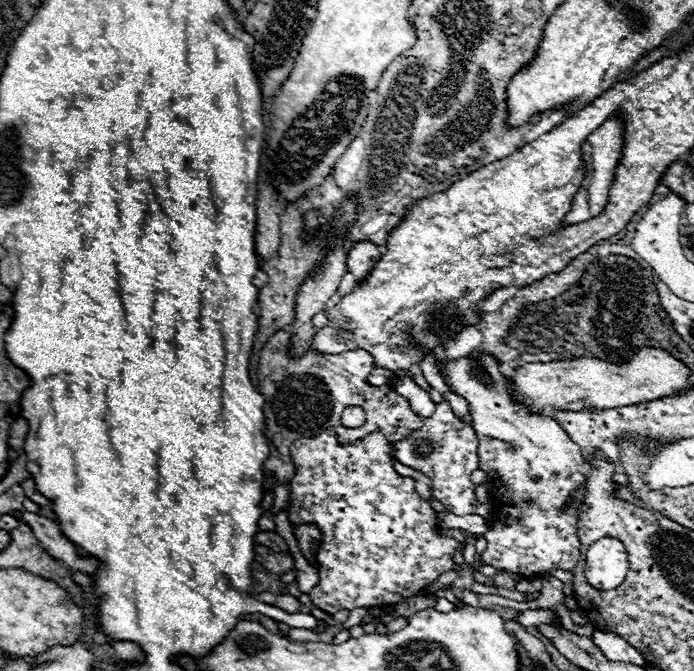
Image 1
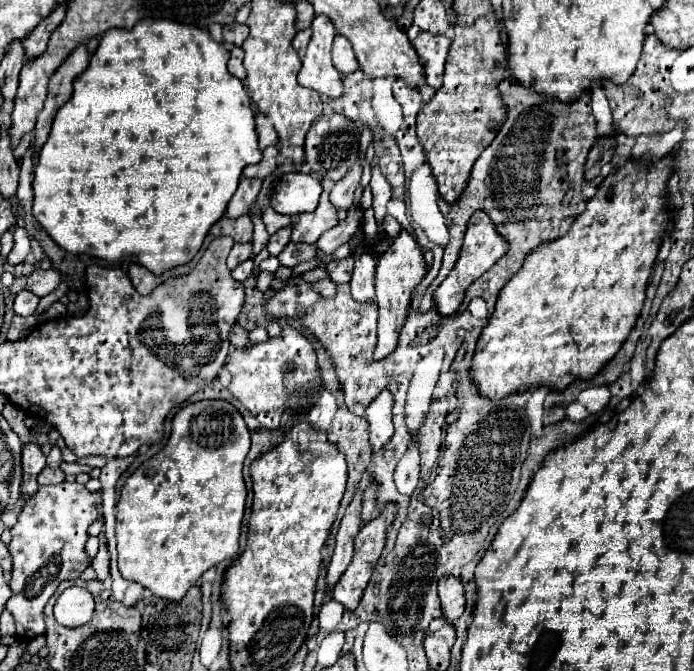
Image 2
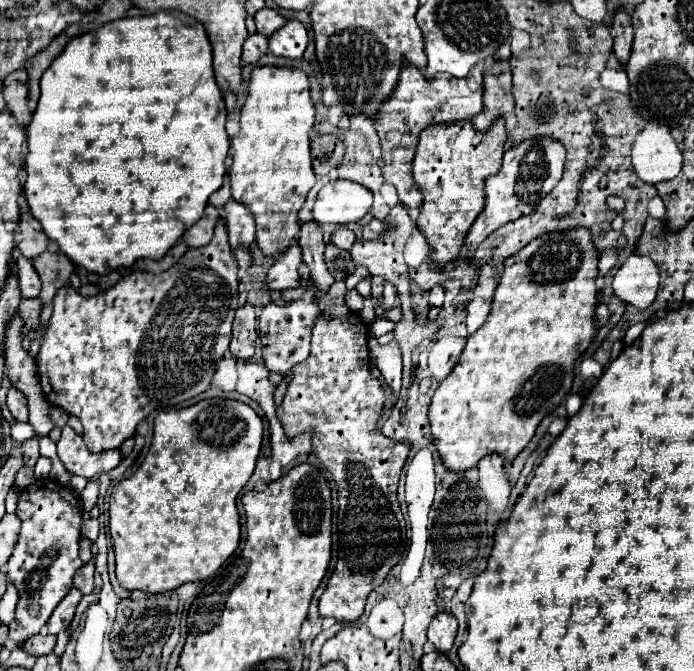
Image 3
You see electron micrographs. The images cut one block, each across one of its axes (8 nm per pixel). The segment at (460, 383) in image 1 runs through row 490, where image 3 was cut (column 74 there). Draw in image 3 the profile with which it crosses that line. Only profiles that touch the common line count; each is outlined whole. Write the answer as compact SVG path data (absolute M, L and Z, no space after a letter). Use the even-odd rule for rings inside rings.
M46 478L36 480L20 492L16 516L22 520L22 526L14 552L8 560L8 580L16 586L20 600L14 622L10 622L8 628L10 638L22 644L44 628L52 610L72 588L74 572L82 566L78 556L82 508L78 496L70 488L50 484Z

